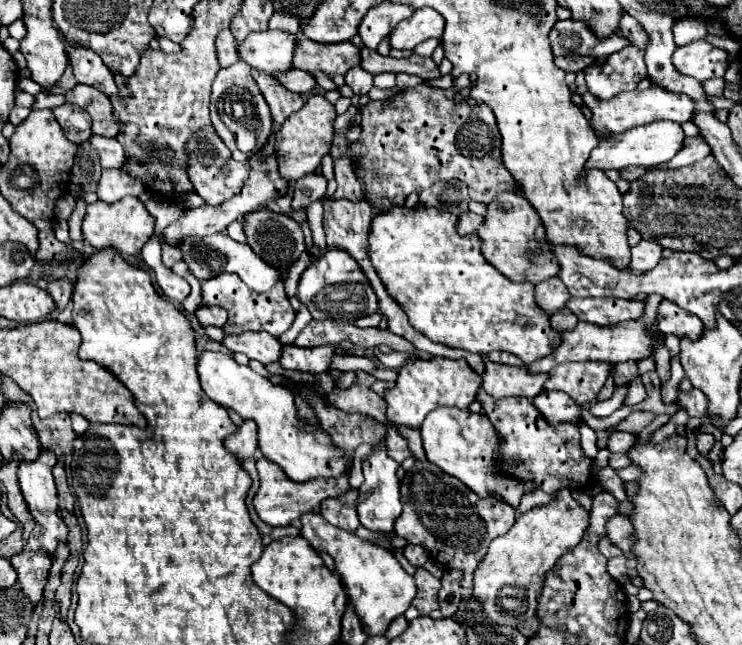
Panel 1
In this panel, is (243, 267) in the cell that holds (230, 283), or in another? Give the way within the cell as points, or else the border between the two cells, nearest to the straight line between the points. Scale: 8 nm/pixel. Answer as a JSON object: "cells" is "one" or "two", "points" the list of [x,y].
{"cells":"two","points":[[201,281],[210,280],[224,273],[235,273],[249,288],[260,293],[268,292],[274,285],[281,282]]}

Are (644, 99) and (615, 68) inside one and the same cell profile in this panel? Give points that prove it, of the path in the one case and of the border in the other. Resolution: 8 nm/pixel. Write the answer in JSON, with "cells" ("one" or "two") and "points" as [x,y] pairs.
{"cells":"two","points":[[588,93],[592,93],[593,96],[596,96],[601,100],[610,100],[611,98],[613,98],[613,96],[616,96],[621,92],[636,90]]}

